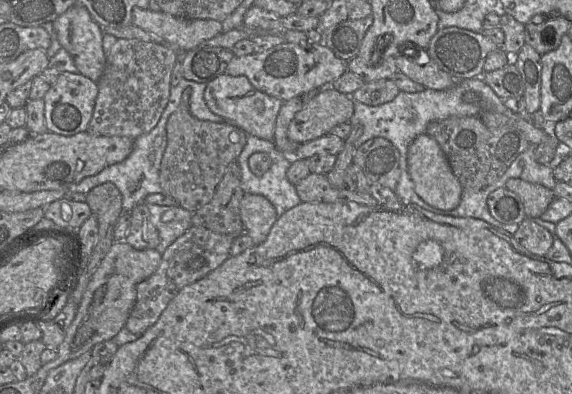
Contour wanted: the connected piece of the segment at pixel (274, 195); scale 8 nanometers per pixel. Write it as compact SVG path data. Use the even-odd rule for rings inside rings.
M248 136L237 159L243 192L267 198L275 207L278 216L297 206L302 201L295 185L289 182L286 175L291 162L292 158L280 151L273 141ZM257 152L266 152L271 158L271 166L262 176L255 175L248 164L249 157Z

